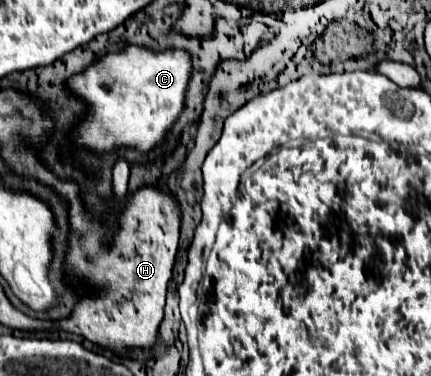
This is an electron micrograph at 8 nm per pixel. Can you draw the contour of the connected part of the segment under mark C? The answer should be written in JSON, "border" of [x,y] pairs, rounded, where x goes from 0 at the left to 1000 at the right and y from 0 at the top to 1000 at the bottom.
{"border":[[[290,125],[276,146],[244,146],[197,194],[160,210],[155,231],[206,274],[206,301],[169,348],[169,375],[216,402],[309,391],[341,407],[383,370],[429,274],[429,231],[443,194],[443,152],[429,136],[336,136]]]}

